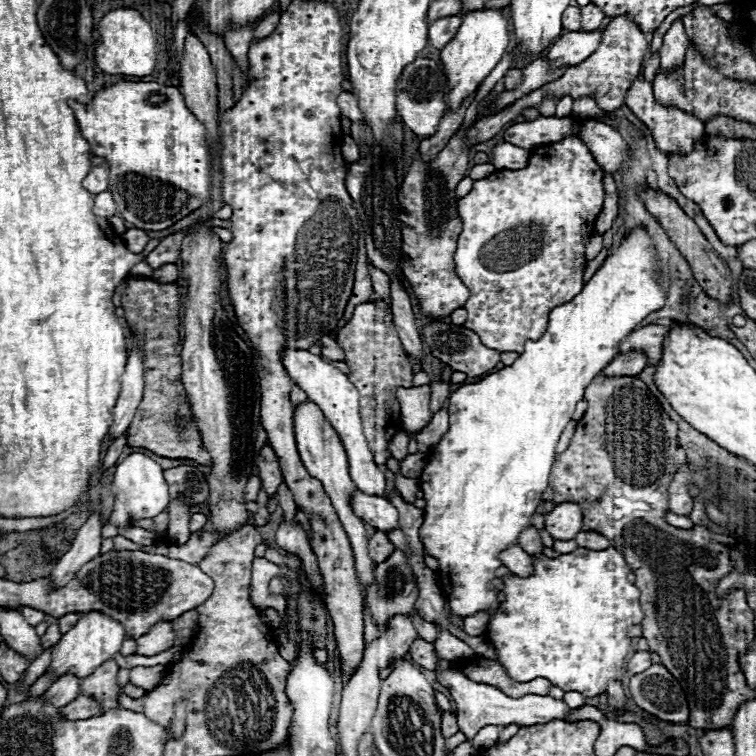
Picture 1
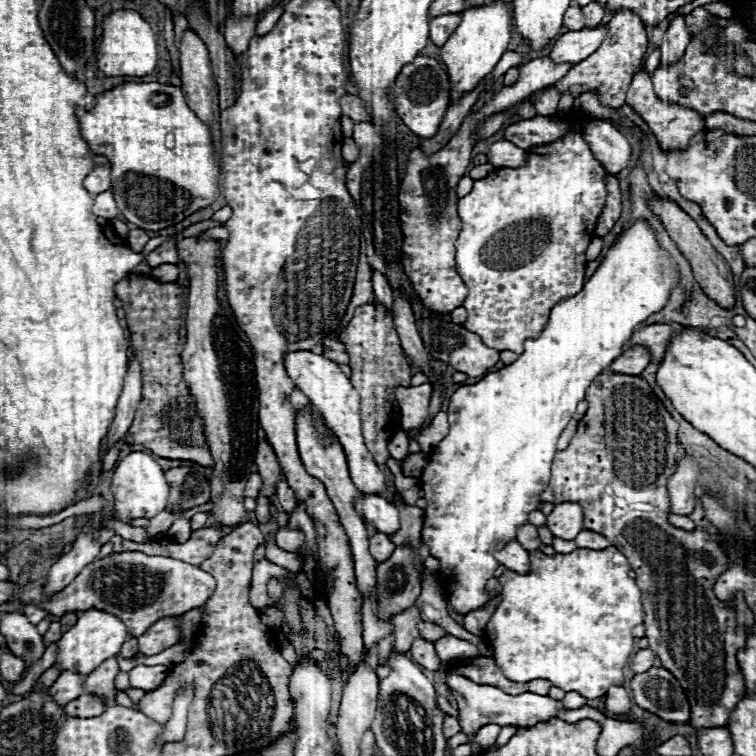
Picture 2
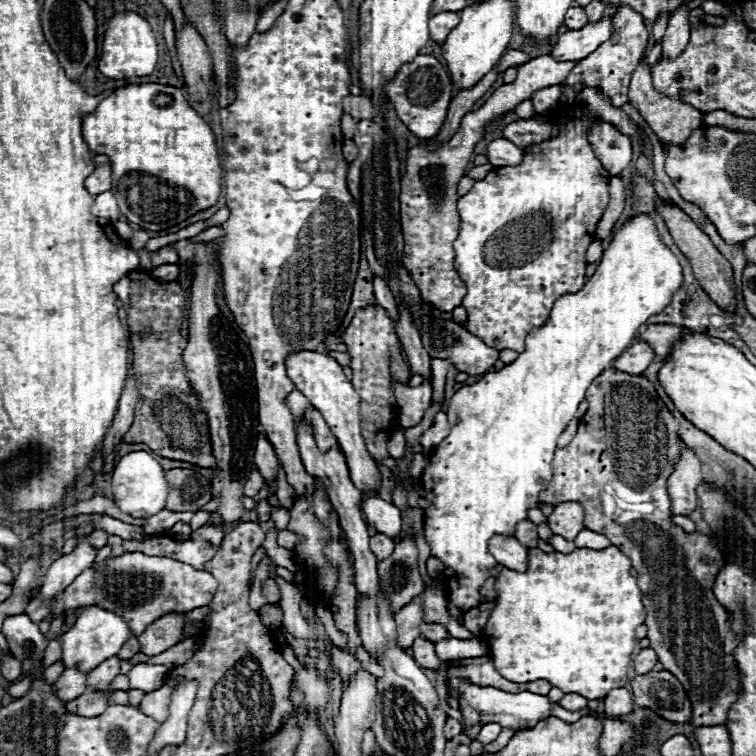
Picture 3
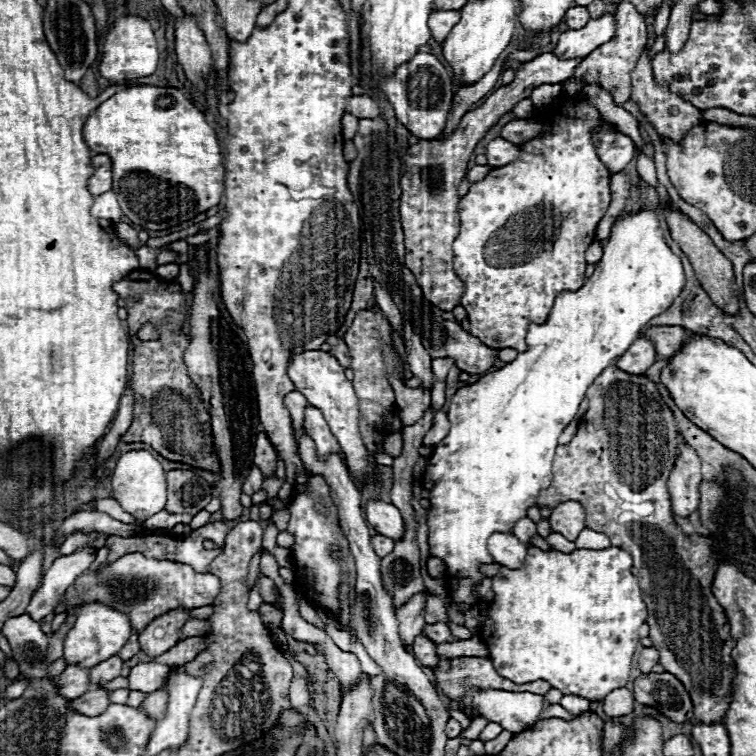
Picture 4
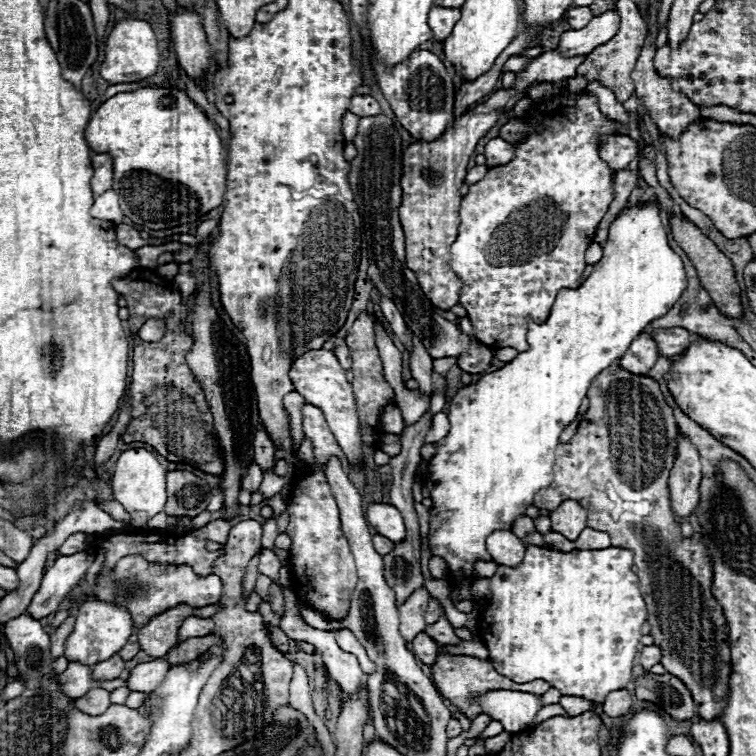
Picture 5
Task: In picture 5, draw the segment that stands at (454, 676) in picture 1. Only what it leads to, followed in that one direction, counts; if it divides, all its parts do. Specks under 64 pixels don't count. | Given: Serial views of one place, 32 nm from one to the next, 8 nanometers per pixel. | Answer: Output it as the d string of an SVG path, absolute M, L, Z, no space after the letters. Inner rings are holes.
M492 690L480 698L484 714L498 720L506 732L524 732L532 726L532 720L540 706L540 696L514 690Z

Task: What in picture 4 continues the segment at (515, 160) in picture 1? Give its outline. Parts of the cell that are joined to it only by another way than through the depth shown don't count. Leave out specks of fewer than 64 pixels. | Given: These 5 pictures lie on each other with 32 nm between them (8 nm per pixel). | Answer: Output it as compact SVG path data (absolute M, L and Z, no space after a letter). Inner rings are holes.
M496 138L486 146L486 158L488 158L488 166L506 166L514 158L518 158L518 150L508 140Z

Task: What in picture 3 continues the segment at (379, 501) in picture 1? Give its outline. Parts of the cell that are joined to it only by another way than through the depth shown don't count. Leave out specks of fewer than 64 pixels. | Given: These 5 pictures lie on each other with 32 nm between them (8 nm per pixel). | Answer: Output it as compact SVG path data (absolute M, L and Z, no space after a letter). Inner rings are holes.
M368 498L360 504L360 510L364 512L368 524L372 524L380 534L396 538L402 532L400 510L394 504L388 504L382 498Z

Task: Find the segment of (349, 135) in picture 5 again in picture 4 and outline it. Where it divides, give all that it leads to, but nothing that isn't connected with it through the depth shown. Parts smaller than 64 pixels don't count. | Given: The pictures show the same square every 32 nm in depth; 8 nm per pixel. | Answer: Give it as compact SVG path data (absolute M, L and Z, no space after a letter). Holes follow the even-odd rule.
M346 112L344 118L342 118L342 134L344 134L344 138L352 140L354 134L356 134L356 128L358 128L358 118Z

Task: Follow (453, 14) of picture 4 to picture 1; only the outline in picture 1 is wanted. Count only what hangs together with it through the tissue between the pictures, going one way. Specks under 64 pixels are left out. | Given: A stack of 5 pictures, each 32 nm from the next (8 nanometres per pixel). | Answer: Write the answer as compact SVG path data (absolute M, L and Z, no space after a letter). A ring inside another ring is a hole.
M444 16L444 18L434 20L430 24L430 32L428 32L430 44L436 48L446 46L446 42L450 42L450 38L454 38L460 24L462 24L460 16Z

